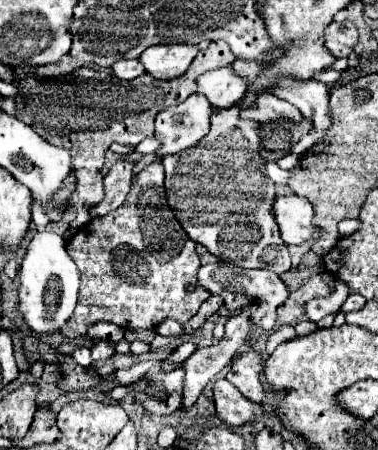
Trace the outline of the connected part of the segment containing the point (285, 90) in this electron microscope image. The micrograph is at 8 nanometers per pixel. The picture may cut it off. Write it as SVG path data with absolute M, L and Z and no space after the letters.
M279 76L277 82L267 88L265 92L291 102L301 110L305 118L313 122L313 128L307 136L303 136L293 148L287 150L287 154L303 154L313 144L317 144L323 136L323 132L331 126L329 118L329 90L325 84L317 80L297 80L293 76Z

